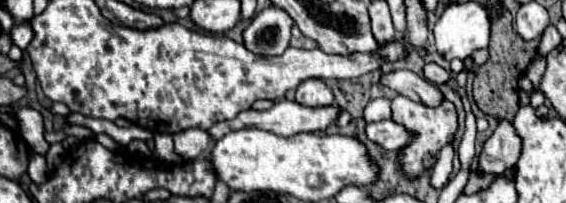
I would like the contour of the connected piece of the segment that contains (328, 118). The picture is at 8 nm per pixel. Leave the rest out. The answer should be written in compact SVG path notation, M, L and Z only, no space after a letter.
M282 99L282 101L274 103L268 111L254 111L254 109L248 109L248 111L238 113L232 121L220 121L220 123L216 123L216 125L210 129L210 135L212 135L214 139L220 139L220 137L224 137L224 135L230 133L230 131L244 129L244 127L256 127L256 129L264 129L264 131L270 131L270 133L276 133L276 135L282 135L282 137L292 137L292 135L298 135L298 133L326 131L332 123L336 123L338 113L340 113L340 107L336 107L336 105L328 105L328 107L306 107L306 105L300 105L300 103L296 103L296 101Z

